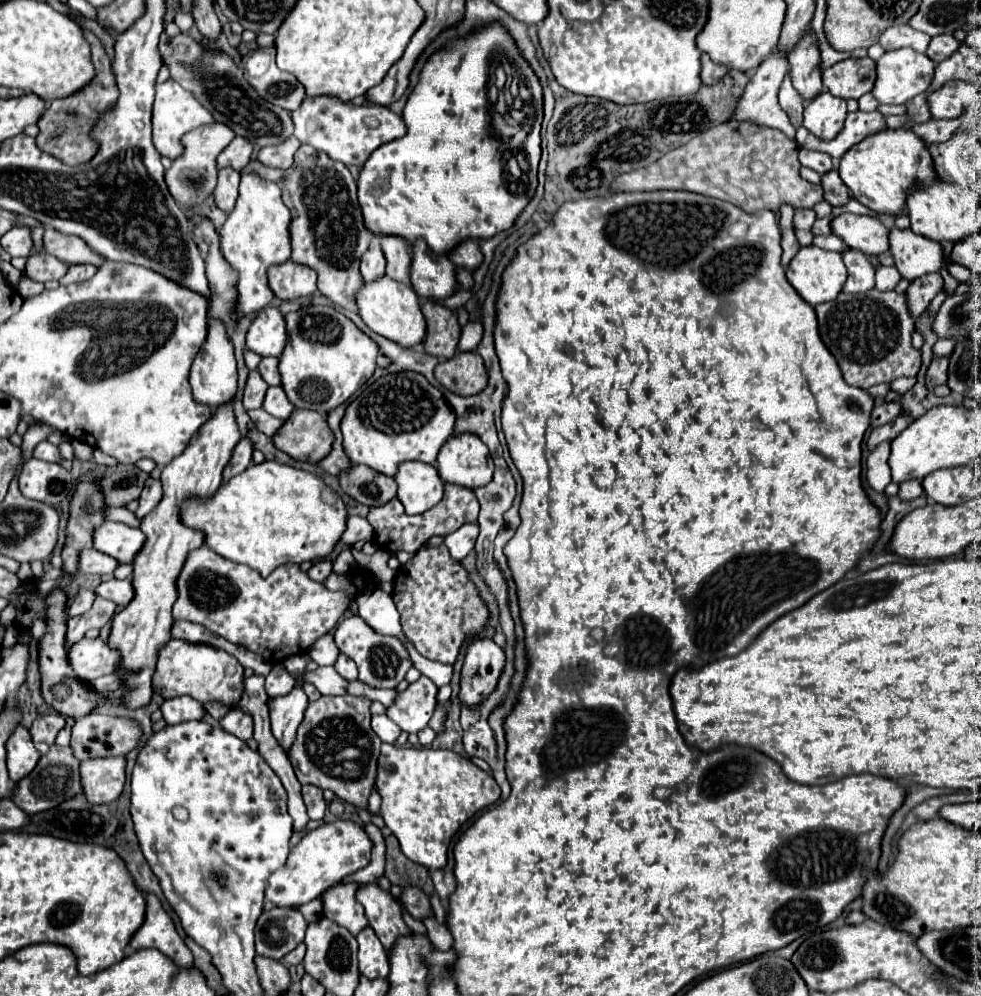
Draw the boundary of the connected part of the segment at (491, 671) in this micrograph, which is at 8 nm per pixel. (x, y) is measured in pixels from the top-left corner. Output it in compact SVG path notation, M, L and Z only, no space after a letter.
M492 639L474 641L464 659L464 671L460 679L458 699L460 705L480 705L494 693L498 677L502 675L506 657L504 649L498 647Z

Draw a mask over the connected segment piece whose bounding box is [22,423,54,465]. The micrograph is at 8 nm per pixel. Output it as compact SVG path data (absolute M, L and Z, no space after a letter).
M44 423L34 425L34 427L28 427L28 431L26 431L26 435L24 435L24 443L22 443L22 465L32 457L32 449L34 449L40 441L44 441L52 431L54 431L54 429L48 427L48 425L44 425Z

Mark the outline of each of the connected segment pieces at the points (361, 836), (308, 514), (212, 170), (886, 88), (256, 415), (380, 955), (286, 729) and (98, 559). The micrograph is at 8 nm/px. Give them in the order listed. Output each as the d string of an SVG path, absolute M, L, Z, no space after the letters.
M334 821L326 823L314 831L308 831L302 841L290 849L286 863L268 877L266 899L276 907L300 907L318 895L322 895L328 887L338 883L342 877L352 875L354 871L366 867L370 863L372 841L364 833L360 825L354 821Z
M264 461L258 465L252 463L240 475L232 477L228 483L222 483L214 495L206 499L188 497L184 503L180 503L180 521L190 529L202 531L204 545L208 549L234 563L250 565L252 569L260 571L262 577L270 575L278 565L284 563L316 563L330 555L346 529L346 517L348 515L342 499L320 477L276 461Z
M218 121L210 123L210 125L200 125L198 129L192 129L190 133L186 133L182 137L182 157L176 157L172 161L172 167L168 171L164 171L164 181L166 187L170 191L170 195L174 197L174 201L178 203L178 207L182 207L182 211L196 211L202 207L202 203L214 193L216 187L216 157L218 153L222 153L222 149L226 149L226 145L230 145L230 141L234 139L234 131Z
M910 47L898 49L898 51L888 51L884 53L878 63L876 63L876 71L878 71L878 79L876 85L872 89L872 95L878 99L878 103L894 103L894 105L904 105L906 101L910 101L912 97L916 97L918 93L924 93L934 77L934 63L924 55L924 53L916 53Z
M254 409L254 411L248 411L248 415L252 417L252 421L256 423L256 427L264 433L264 435L268 435L268 437L272 437L282 425L284 425L284 421L282 419L276 419L276 417L272 417L270 413L266 413L264 409Z
M366 927L366 929L362 929L362 933L356 935L356 941L360 947L358 949L360 973L368 979L386 977L388 975L388 957L386 957L386 949L378 941L376 933L370 927Z
M294 687L288 695L268 701L272 733L278 739L278 743L284 747L284 751L288 751L290 743L294 741L296 729L304 719L306 707L308 707L308 697L302 691L302 687Z
M82 549L78 555L78 573L86 575L104 575L112 573L116 569L118 561L110 555L98 553L96 549Z

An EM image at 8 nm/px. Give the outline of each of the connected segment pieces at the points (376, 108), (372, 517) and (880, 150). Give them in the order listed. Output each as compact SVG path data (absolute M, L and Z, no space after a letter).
M306 97L302 105L292 111L292 121L296 127L294 137L298 137L300 143L324 151L330 159L340 161L346 167L362 167L380 145L406 135L404 119L388 107L370 103L352 105L348 101L338 101L338 97Z
M448 483L442 501L436 507L428 509L426 513L406 515L402 503L398 499L392 499L386 505L372 507L366 519L374 527L374 543L378 547L384 547L392 553L398 553L398 551L414 553L420 549L420 545L426 539L430 539L434 535L450 535L454 529L458 529L464 523L476 523L476 517L478 517L478 501L476 501L474 493L466 487L458 487L458 485Z
M886 129L866 137L840 159L838 173L856 201L890 217L900 217L904 213L906 199L914 189L928 187L936 181L932 157L924 141L918 141L910 129Z

